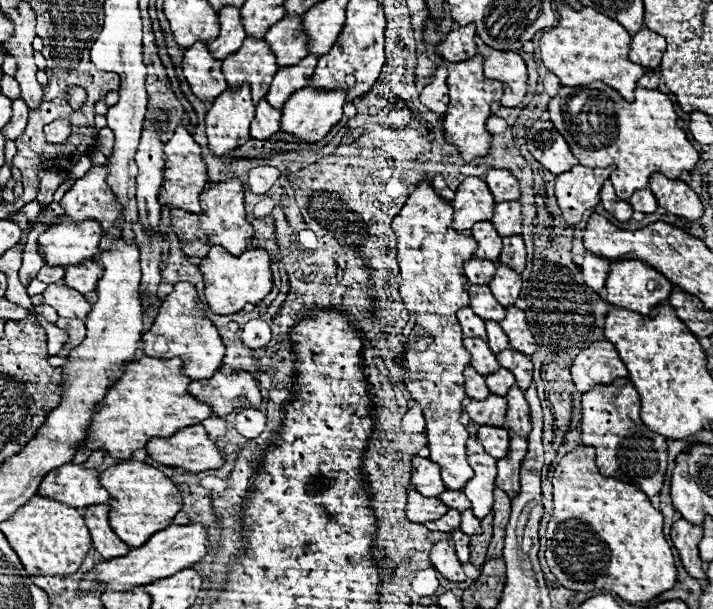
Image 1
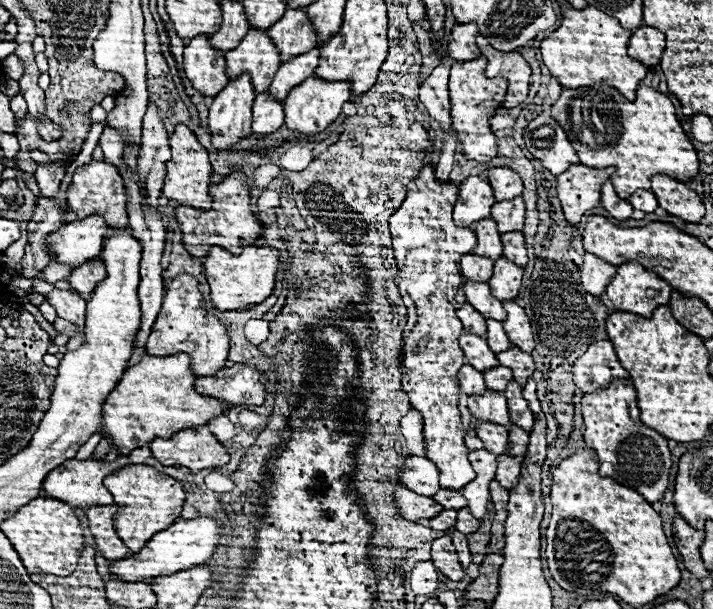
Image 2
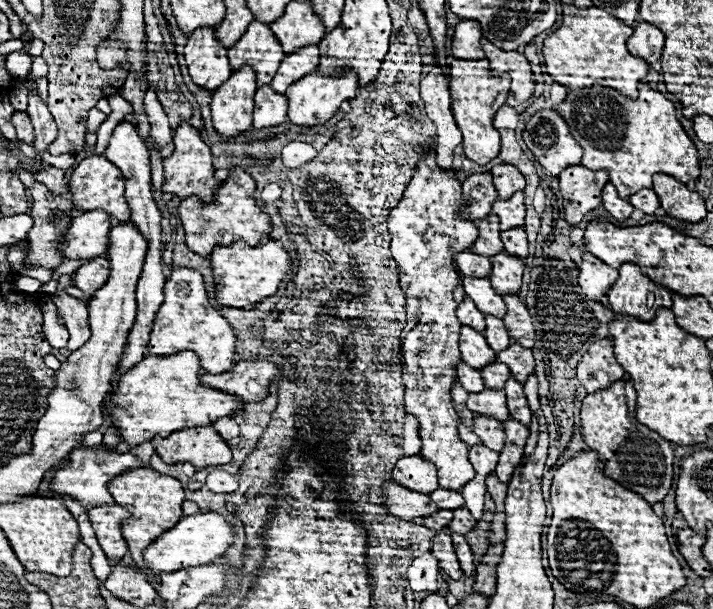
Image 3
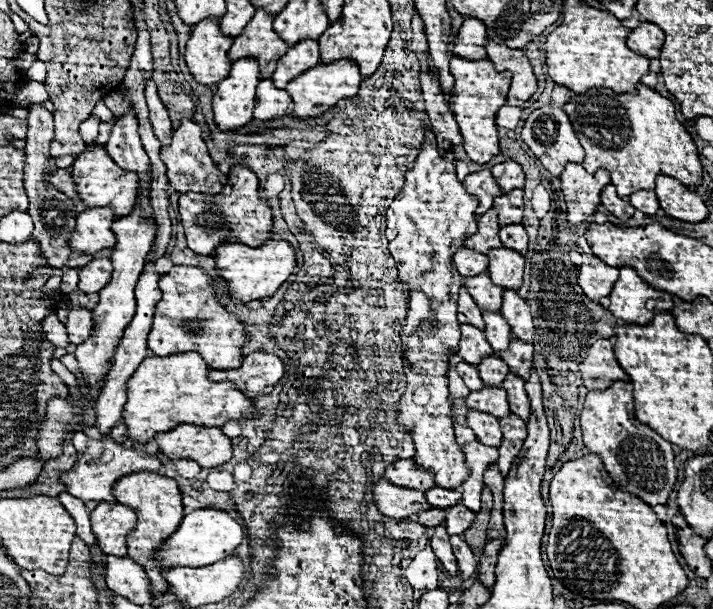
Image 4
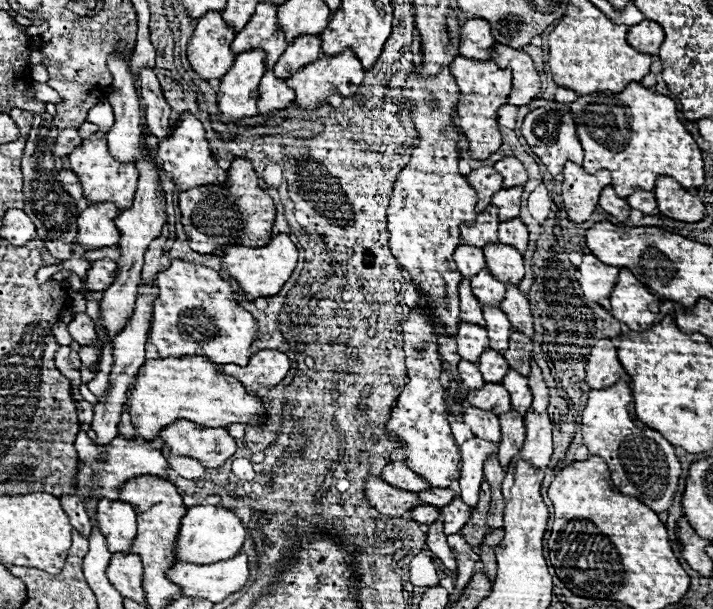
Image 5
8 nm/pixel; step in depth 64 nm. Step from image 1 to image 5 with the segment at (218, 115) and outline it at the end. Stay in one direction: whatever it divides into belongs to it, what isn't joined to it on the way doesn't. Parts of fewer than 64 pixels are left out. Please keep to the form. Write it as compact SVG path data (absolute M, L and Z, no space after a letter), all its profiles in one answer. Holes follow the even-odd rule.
M250 50L236 56L234 66L220 80L218 114L222 122L240 122L256 114L258 84L264 72L262 50Z

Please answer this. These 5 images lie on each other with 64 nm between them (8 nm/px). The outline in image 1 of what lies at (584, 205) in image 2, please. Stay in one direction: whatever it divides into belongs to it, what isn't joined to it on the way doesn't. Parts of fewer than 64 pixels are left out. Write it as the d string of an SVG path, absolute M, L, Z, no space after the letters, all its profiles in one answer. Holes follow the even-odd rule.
M574 166L556 178L556 198L568 224L578 224L584 210L600 204L600 188L610 178L612 168Z

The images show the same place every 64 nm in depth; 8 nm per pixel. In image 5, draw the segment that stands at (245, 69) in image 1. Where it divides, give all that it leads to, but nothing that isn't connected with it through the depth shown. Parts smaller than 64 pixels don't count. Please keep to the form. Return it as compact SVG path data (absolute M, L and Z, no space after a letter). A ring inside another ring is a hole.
M260 2L250 22L244 26L242 32L236 34L230 46L232 52L238 56L240 52L246 52L248 48L264 48L266 70L274 68L276 60L280 58L280 52L284 52L284 48L288 46L276 20L278 20L276 6L268 2Z

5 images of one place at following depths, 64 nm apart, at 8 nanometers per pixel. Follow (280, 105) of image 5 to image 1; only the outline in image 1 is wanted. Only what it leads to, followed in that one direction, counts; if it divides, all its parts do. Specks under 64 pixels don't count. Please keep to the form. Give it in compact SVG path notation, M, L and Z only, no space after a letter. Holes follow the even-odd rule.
M264 98L258 102L256 106L256 116L252 120L250 132L254 140L268 140L270 136L274 136L280 130L280 110L272 108Z

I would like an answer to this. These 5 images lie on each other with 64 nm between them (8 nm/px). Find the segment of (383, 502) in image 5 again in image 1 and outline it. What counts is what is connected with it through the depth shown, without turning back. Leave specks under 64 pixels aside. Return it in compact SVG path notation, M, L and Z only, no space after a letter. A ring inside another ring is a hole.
M408 490L408 504L406 504L408 520L424 524L424 522L438 520L440 516L444 516L444 512L448 512L448 508L438 498L428 500L426 496L420 496L420 492Z

